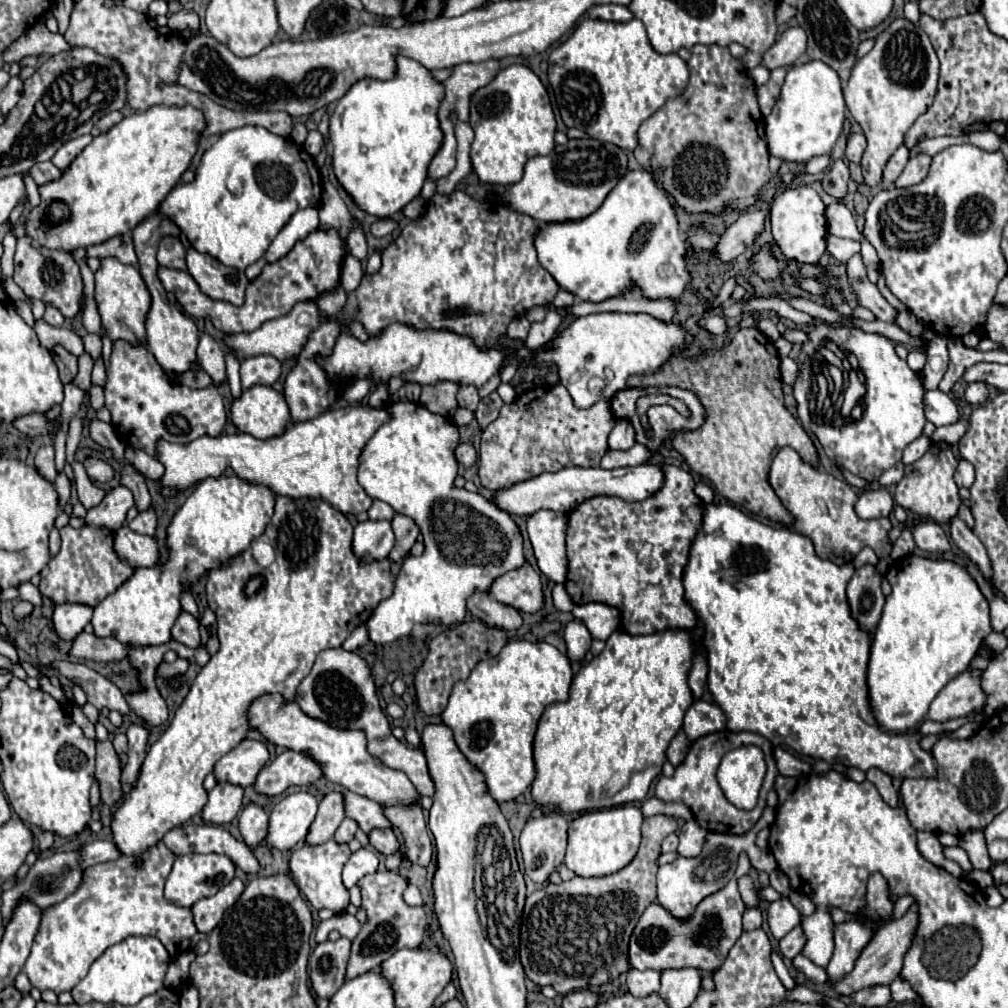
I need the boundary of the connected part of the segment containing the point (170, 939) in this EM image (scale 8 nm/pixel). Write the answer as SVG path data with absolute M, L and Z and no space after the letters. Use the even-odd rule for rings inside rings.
M158 842L140 856L120 856L114 862L86 868L82 886L42 914L30 956L22 968L30 984L56 994L68 992L86 976L92 962L108 946L128 936L154 936L172 958L186 952L196 934L192 912L164 898L164 882L172 870L174 858L176 856Z

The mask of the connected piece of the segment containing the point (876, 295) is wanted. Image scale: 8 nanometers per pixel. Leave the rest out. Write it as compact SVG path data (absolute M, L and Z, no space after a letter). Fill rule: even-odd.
M854 254L850 260L848 260L848 278L850 278L850 284L858 296L858 302L860 306L866 306L868 310L874 312L874 316L878 320L884 320L884 322L890 322L894 324L896 322L896 308L892 308L886 298L878 292L876 284L872 284L868 278L866 278L866 268L862 264L862 256L860 254Z

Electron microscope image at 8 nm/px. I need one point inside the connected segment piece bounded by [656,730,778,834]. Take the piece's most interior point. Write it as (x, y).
(694, 783)

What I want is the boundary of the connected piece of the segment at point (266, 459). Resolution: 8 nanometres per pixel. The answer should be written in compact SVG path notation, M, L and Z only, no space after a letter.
M346 406L322 412L306 422L290 424L286 428L288 434L284 432L270 440L258 440L242 432L202 436L190 444L158 440L154 458L164 466L164 476L160 478L162 496L168 500L206 478L220 478L226 468L232 468L238 478L250 484L262 484L276 496L318 498L328 502L334 510L354 516L372 504L372 498L356 480L358 458L364 444L386 420L388 414L384 408Z

